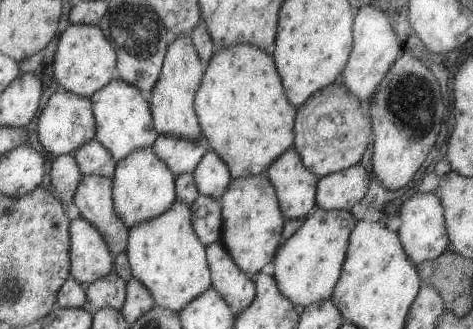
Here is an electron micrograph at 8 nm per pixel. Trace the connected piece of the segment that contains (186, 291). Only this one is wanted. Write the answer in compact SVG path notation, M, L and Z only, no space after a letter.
M176 198L162 214L128 228L125 253L131 276L146 287L159 307L178 312L211 285L205 246L193 231L191 208Z

